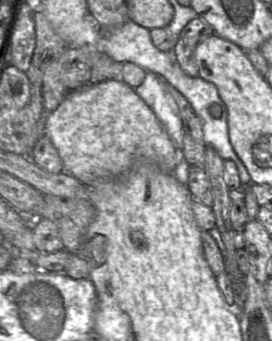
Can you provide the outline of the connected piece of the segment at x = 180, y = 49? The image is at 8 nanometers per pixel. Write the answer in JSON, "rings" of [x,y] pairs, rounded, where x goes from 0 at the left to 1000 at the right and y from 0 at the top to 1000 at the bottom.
{"rings":[[[732,47],[702,59],[665,91],[636,155],[669,205],[699,226],[732,226],[717,176],[724,132],[783,103],[783,82]]]}

